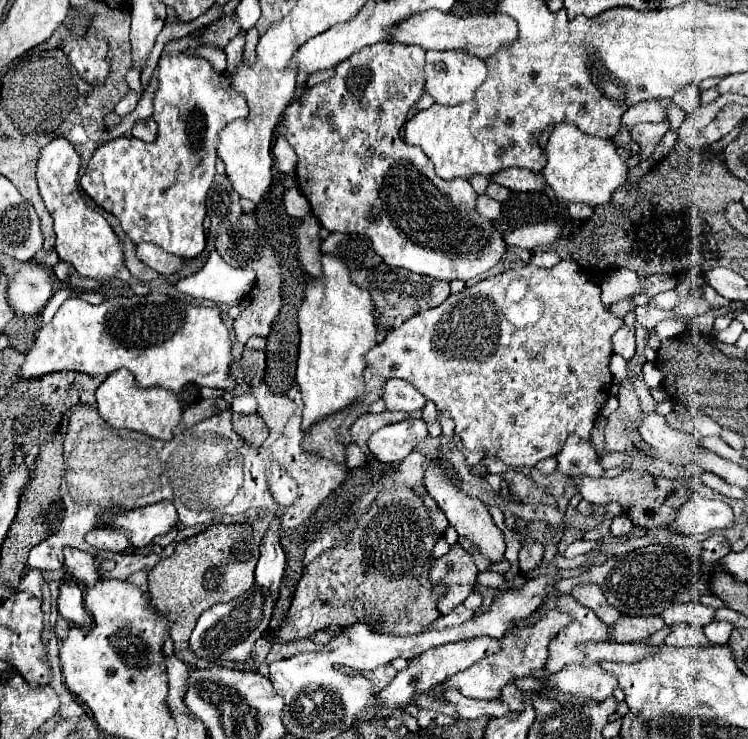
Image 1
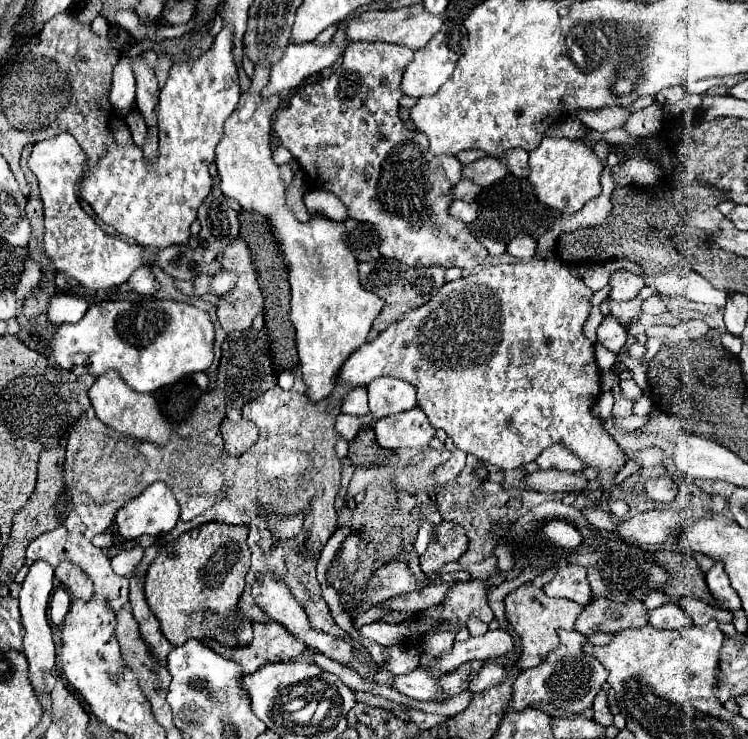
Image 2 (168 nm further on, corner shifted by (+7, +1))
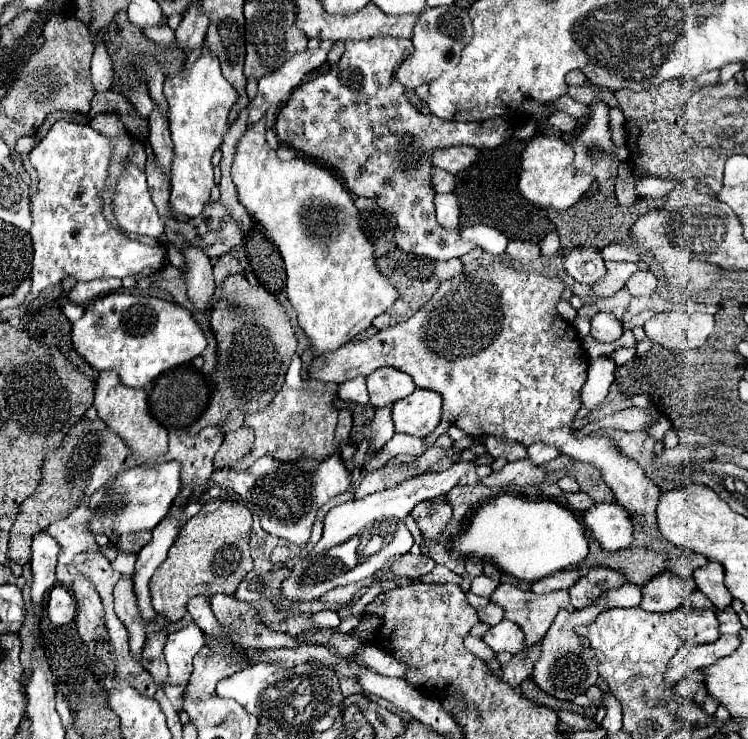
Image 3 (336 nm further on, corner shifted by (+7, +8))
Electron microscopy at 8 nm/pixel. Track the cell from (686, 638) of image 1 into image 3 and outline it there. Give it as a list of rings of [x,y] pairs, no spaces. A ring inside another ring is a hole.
[[[665,572],[643,586],[641,608],[647,612],[671,612],[687,604],[687,600],[689,590],[683,578],[675,572]]]

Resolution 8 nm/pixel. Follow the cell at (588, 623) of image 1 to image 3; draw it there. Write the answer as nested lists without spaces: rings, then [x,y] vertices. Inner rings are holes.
[[[499,584],[499,588],[491,596],[491,602],[501,606],[505,610],[505,618],[515,622],[523,630],[523,634],[525,634],[523,650],[527,650],[533,644],[543,640],[543,636],[547,634],[547,630],[549,630],[549,626],[551,626],[551,622],[553,622],[553,618],[557,616],[559,610],[569,610],[569,612],[573,610],[573,606],[569,604],[567,590],[557,590],[557,592],[549,592],[549,594],[537,596],[531,590],[521,590],[517,586],[513,586],[513,584]]]

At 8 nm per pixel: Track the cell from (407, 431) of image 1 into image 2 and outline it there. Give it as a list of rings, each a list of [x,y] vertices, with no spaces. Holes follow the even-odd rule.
[[[413,407],[409,411],[379,419],[373,429],[377,433],[377,443],[385,449],[423,449],[435,435],[435,429],[431,427],[421,407]]]

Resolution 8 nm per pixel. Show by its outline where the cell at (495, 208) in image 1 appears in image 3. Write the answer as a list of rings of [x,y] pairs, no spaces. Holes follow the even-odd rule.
[[[435,194],[437,222],[445,228],[457,228],[459,222],[459,200],[455,194]]]

